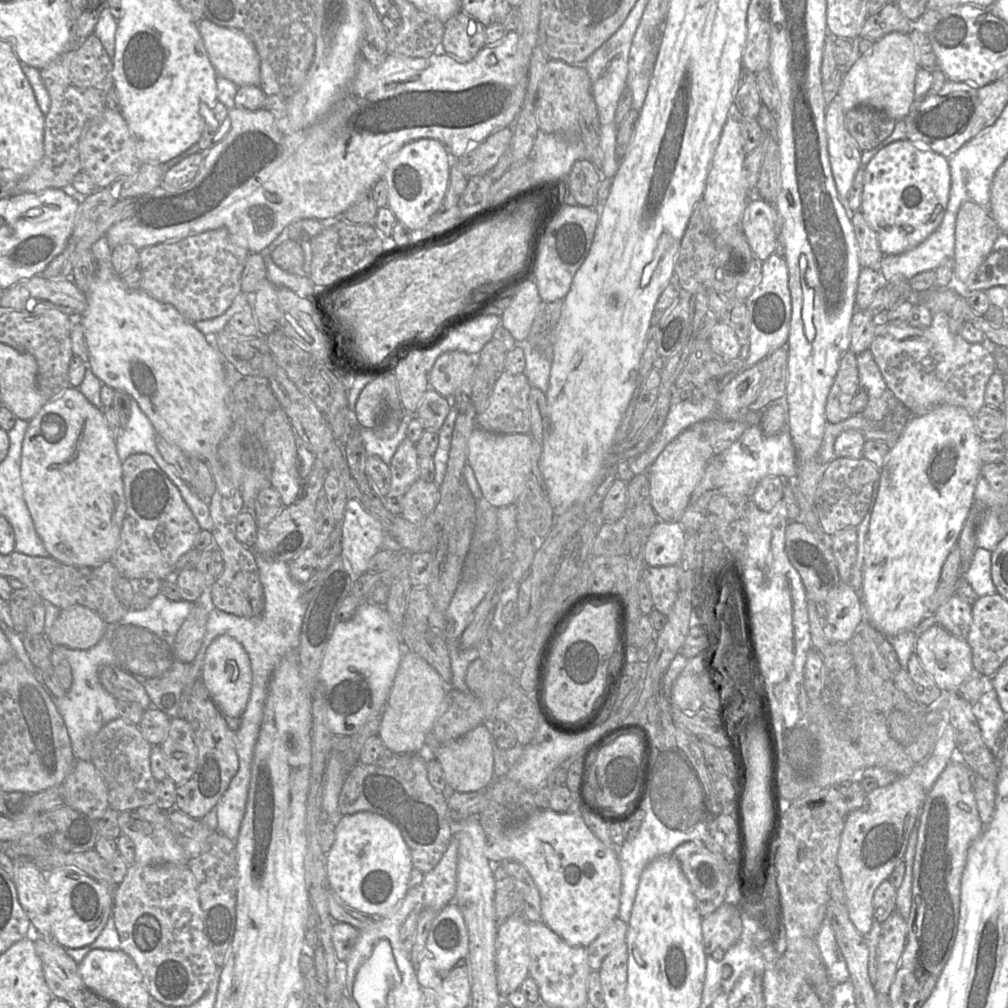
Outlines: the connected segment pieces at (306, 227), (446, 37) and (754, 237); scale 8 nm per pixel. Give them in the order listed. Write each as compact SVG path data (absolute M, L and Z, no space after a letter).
M303 219L296 221L287 226L278 239L269 247L269 252L285 240L291 239L298 242L302 248L304 262L303 274L309 276L309 267L312 259L311 240L318 235L323 229L328 228L331 224L336 224L340 220L324 219Z
M464 11L445 23L440 50L455 60L473 59L485 47L485 27Z
M753 196L743 214L741 229L754 257L766 261L774 252L780 236L780 216L775 205Z

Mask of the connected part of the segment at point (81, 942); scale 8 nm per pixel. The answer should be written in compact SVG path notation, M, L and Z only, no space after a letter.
M75 866L57 868L47 874L52 937L67 948L82 948L96 940L112 916L112 891Z

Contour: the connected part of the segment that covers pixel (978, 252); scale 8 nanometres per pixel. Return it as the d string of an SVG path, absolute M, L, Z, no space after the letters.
M974 202L961 205L955 224L954 275L966 283L989 253L1000 231L990 213Z

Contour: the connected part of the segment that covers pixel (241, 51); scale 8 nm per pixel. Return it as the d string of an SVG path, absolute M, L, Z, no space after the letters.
M203 18L197 23L208 58L218 76L224 77L238 87L260 84L260 59L254 44L240 31L218 26Z

